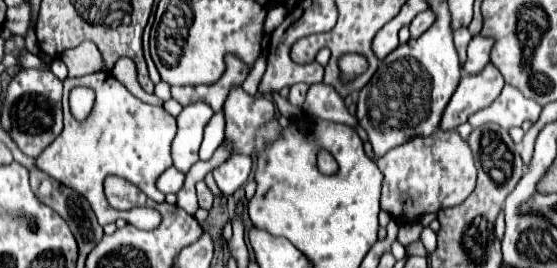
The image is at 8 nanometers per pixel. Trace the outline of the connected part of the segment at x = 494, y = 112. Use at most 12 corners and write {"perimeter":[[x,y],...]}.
{"perimeter":[[505,84],[491,106],[469,124],[495,122],[509,130],[537,122],[541,106],[519,88]]}

